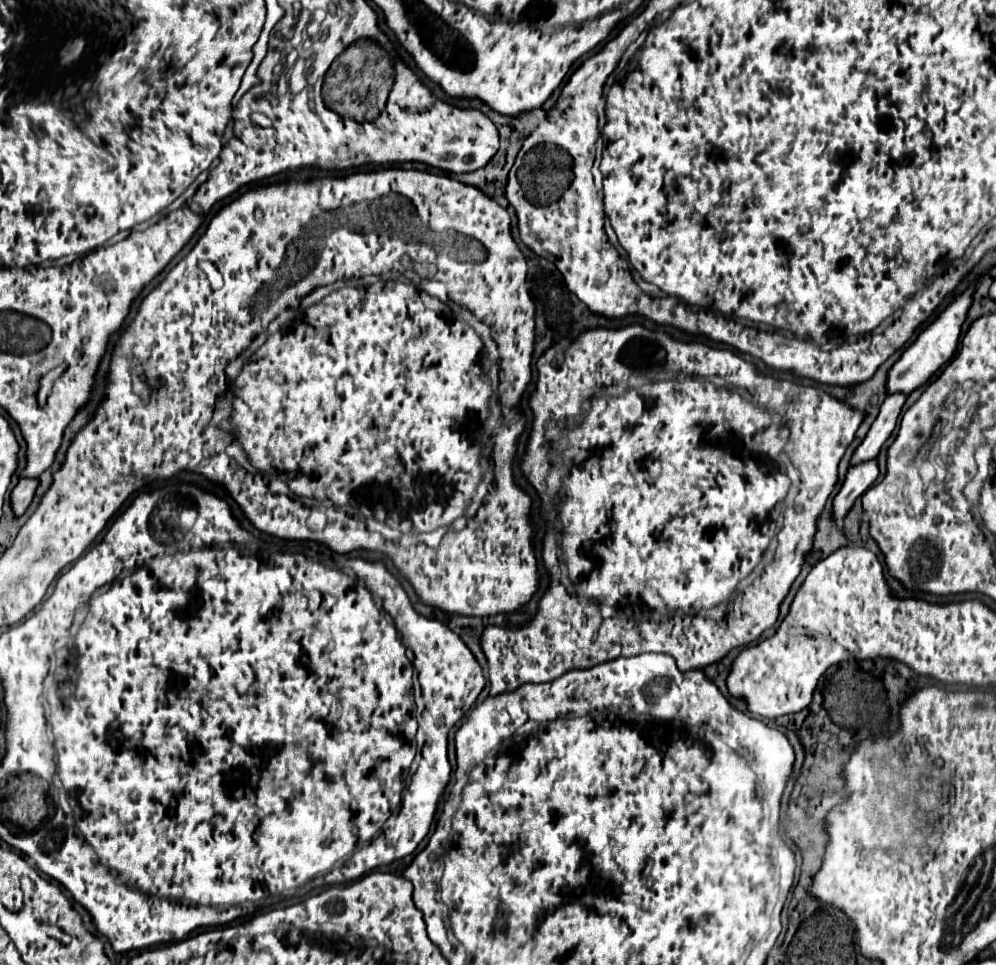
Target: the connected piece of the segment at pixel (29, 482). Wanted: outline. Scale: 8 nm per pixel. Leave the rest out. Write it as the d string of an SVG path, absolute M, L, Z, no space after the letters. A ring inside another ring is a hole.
M20 479L18 485L12 491L12 509L16 515L24 515L24 511L28 509L28 505L34 499L38 487L38 479Z

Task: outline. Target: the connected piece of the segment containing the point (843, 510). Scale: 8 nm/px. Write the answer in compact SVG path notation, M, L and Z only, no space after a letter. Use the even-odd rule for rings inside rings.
M872 459L872 461L862 461L858 465L852 465L848 469L848 475L846 475L846 481L840 489L840 493L834 497L834 517L836 521L844 519L846 513L852 509L854 501L868 489L872 487L872 483L876 481L878 477L878 461Z

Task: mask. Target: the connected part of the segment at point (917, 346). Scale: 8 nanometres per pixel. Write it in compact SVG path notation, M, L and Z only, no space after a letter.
M978 281L970 283L968 289L964 289L960 295L956 295L950 301L950 305L946 305L946 309L930 325L926 325L922 329L922 333L916 337L916 341L902 353L902 357L894 363L894 367L888 373L888 385L886 385L888 393L894 393L894 391L912 393L916 387L920 387L922 383L926 383L934 371L938 371L944 363L950 361L950 357L956 351L960 329L962 329L962 323L964 323L964 319L968 315L970 305L972 305L976 287L978 287Z

